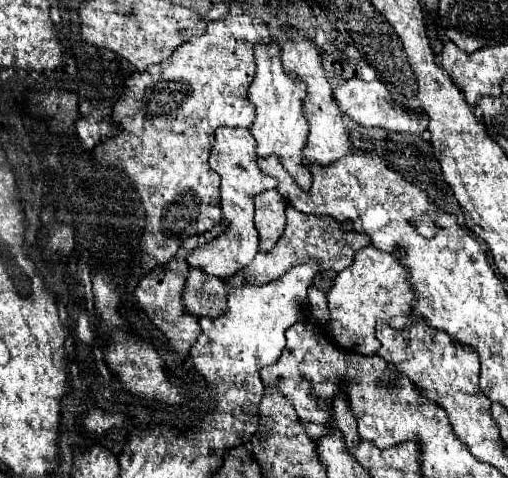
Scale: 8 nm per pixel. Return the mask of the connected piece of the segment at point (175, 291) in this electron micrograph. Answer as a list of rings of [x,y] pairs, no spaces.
[[[211,229],[209,233],[187,237],[185,243],[181,245],[181,249],[177,251],[177,255],[167,265],[157,267],[149,275],[145,275],[139,281],[139,285],[135,287],[135,293],[133,293],[135,299],[137,299],[137,303],[143,307],[143,311],[151,319],[151,323],[155,323],[155,327],[167,337],[171,349],[175,353],[179,353],[179,355],[187,355],[189,349],[191,349],[191,345],[197,341],[197,337],[201,333],[199,319],[193,317],[193,315],[187,315],[183,311],[183,303],[181,303],[181,293],[183,293],[183,287],[185,287],[185,279],[187,279],[187,261],[185,259],[191,253],[191,249],[195,249],[197,245],[207,243],[211,237],[215,237],[215,233],[219,233],[219,229]]]

